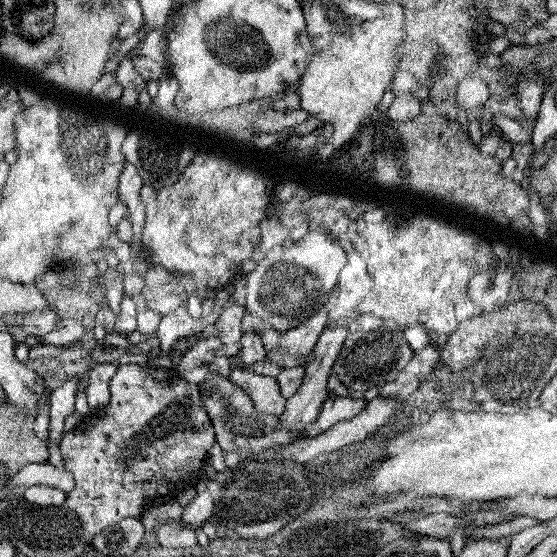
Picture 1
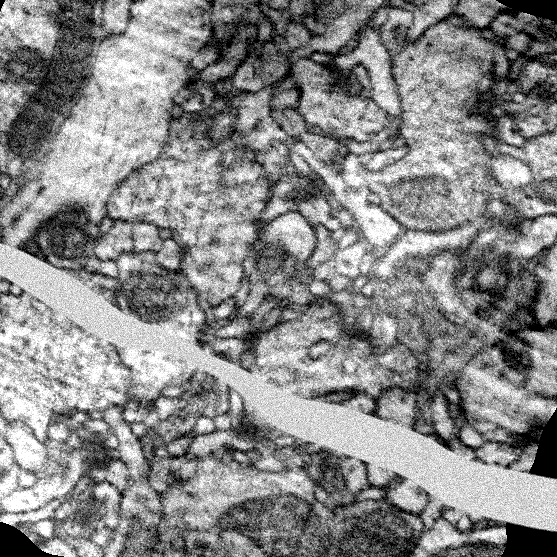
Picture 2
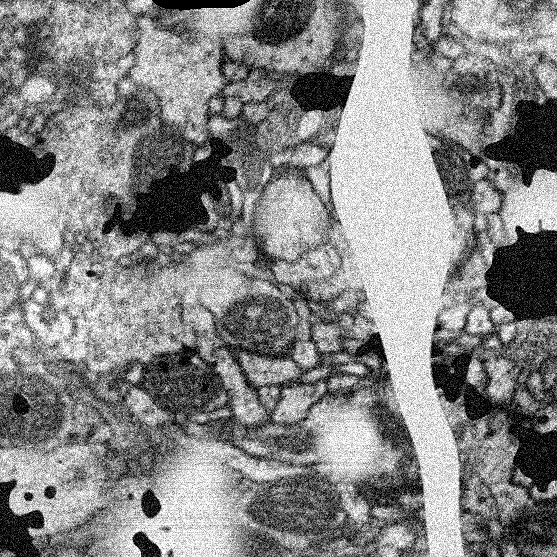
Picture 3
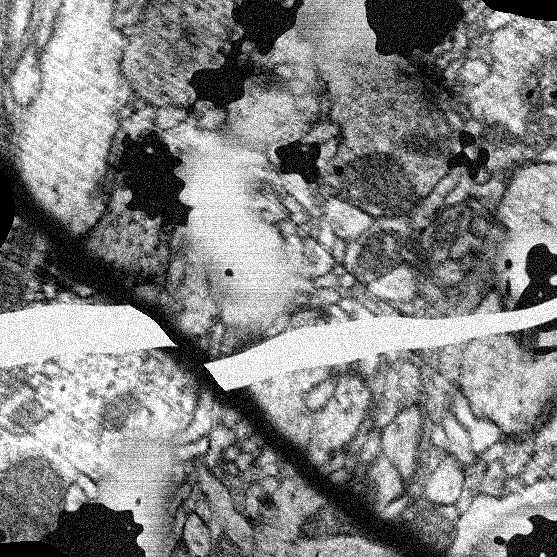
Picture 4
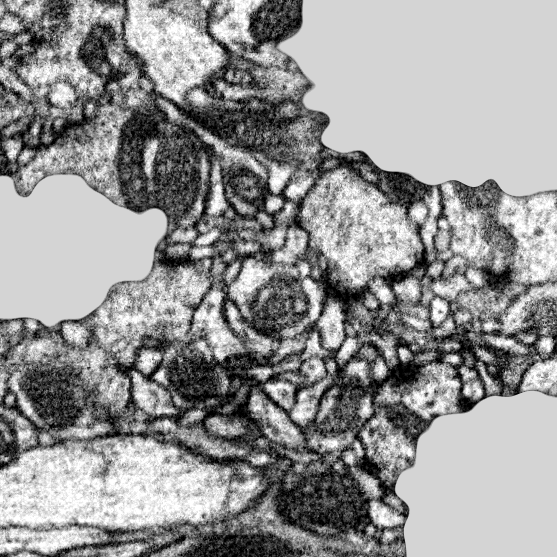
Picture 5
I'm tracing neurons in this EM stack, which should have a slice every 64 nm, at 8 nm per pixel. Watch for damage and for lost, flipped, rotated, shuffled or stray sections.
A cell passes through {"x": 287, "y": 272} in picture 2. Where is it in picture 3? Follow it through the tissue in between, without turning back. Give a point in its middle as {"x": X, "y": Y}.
{"x": 254, "y": 315}

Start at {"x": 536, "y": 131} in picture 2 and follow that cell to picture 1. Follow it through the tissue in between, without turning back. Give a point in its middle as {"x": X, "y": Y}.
{"x": 471, "y": 93}

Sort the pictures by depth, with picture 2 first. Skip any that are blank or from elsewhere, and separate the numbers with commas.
2, 4, 5, 1, 3

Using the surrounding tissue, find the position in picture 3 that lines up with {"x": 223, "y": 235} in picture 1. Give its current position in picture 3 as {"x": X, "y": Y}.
{"x": 301, "y": 259}

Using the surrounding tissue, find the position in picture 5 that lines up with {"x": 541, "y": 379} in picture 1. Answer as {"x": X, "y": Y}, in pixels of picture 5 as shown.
{"x": 30, "y": 412}

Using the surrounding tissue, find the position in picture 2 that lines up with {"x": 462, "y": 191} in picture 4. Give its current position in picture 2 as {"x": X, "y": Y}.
{"x": 500, "y": 230}

